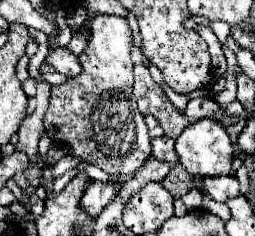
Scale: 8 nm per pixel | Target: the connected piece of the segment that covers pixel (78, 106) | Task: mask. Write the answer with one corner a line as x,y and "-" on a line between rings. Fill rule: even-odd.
95,16
93,22
91,22
91,32
93,34
91,34
91,40
89,40
87,48
79,54
79,62
81,62
81,68
83,68
81,74
77,78
69,78
63,84
51,88
51,100
49,100
49,108
45,112
45,118
43,118
43,128
51,136
51,140
69,146
67,148
69,156
77,156
77,158
81,158
81,160
85,160
89,164
95,164
95,166
99,166
107,174
131,174
131,172
139,170
141,162
145,162
145,158
149,158
149,154
151,154
151,138
147,134
145,120
139,114
139,108
137,108
137,102
135,102
135,96
133,96
133,62
129,58
129,54
131,54
131,28
129,28
127,20
121,18
121,16

